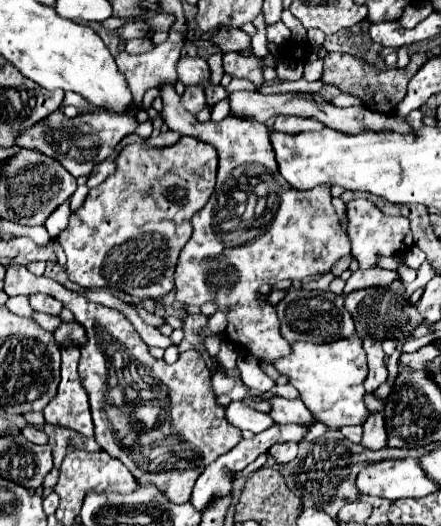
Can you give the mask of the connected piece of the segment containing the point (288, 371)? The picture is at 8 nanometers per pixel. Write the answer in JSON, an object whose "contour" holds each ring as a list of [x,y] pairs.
{"contour":[[[349,337],[333,343],[295,343],[291,355],[277,359],[273,363],[279,373],[289,377],[289,383],[301,393],[301,401],[309,407],[309,411],[331,429],[339,429],[343,425],[361,425],[369,411],[363,403],[363,381],[367,377],[367,357],[361,347],[359,337]]]}

